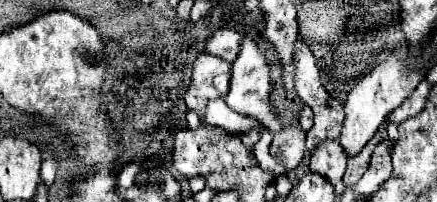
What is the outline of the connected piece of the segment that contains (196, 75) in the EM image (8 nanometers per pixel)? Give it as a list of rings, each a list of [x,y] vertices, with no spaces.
[[[202,53],[192,63],[192,79],[184,93],[184,103],[186,107],[196,109],[202,119],[206,101],[226,95],[228,87],[230,87],[230,63],[222,61],[220,57]]]

